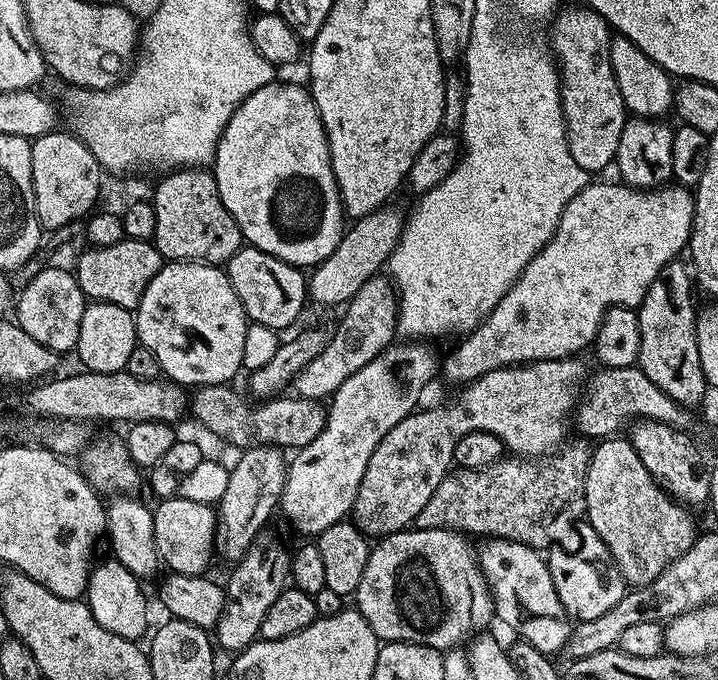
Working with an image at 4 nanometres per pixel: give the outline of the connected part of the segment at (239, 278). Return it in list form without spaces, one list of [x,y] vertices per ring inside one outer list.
[[[242,246],[226,265],[228,280],[234,286],[238,298],[242,302],[244,312],[253,324],[270,326],[277,330],[285,330],[300,316],[304,308],[304,300],[309,299],[306,276],[294,264],[287,264],[262,250],[251,246]]]

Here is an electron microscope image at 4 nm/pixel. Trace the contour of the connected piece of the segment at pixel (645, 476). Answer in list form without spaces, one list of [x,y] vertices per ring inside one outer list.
[[[604,438],[588,457],[586,506],[590,526],[606,542],[621,574],[629,585],[639,586],[658,578],[674,558],[686,554],[695,542],[698,529],[692,525],[687,507],[677,504],[642,466],[631,439]]]

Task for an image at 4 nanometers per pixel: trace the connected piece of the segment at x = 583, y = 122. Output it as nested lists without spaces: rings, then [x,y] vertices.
[[[577,6],[559,13],[550,25],[550,47],[560,70],[560,97],[564,107],[567,130],[567,145],[574,162],[589,174],[608,167],[615,161],[619,139],[626,123],[626,109],[622,94],[618,94],[618,82],[614,78],[614,66],[610,66],[610,46],[613,29],[592,8]]]

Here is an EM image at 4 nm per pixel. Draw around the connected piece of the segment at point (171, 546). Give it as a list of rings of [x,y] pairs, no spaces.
[[[179,494],[164,498],[155,505],[152,513],[154,522],[154,542],[163,567],[168,572],[199,576],[207,573],[208,563],[214,560],[214,541],[218,527],[218,516],[213,505],[190,502]]]

